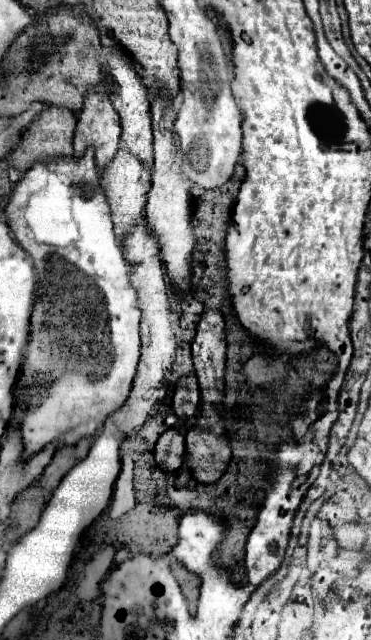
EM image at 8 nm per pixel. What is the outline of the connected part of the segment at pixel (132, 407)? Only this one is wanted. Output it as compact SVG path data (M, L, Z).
M145 217L139 219L135 229L127 233L121 243L125 261L129 263L131 283L139 295L139 309L141 309L141 359L137 367L137 375L131 387L131 395L127 403L111 415L117 429L125 435L137 431L149 417L153 417L165 397L167 391L167 371L175 361L175 335L171 327L171 309L169 309L169 289L165 283L165 269L159 257L159 245L155 235L147 229Z

